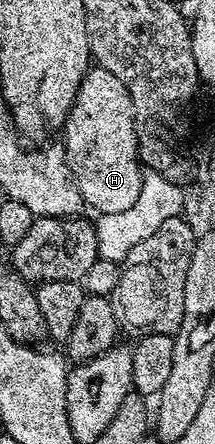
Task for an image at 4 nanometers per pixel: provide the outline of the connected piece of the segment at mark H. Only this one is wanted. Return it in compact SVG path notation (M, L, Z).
M92 64L84 73L68 119L62 127L62 145L68 155L68 167L78 184L85 207L97 215L126 212L142 192L144 170L136 139L136 111L132 108L130 92L118 76L106 68Z

